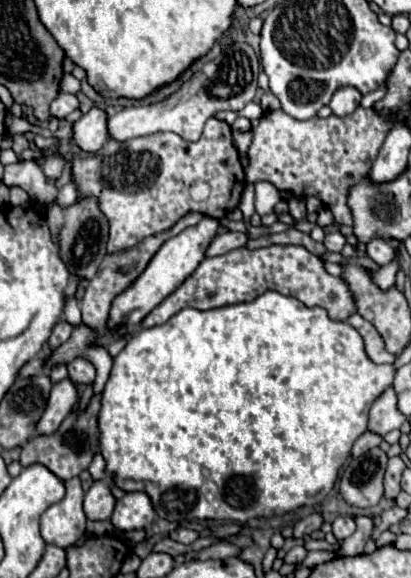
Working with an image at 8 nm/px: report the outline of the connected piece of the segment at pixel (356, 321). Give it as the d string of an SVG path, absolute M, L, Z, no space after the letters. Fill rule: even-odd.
M355 313L355 315L349 317L347 323L353 325L353 327L359 331L359 335L363 337L365 353L367 353L367 357L369 357L373 363L393 363L393 361L395 361L395 355L391 355L391 353L385 351L383 339L379 337L377 329L375 329L369 321L365 321L361 315Z

